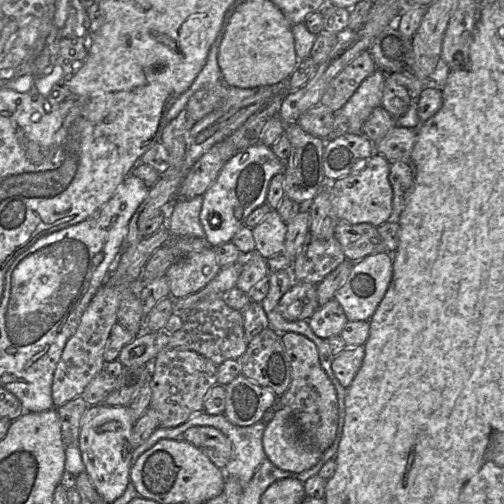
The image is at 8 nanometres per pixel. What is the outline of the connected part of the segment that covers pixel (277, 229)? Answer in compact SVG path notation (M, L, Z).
M271 210L265 218L252 229L255 250L269 259L281 254L284 249L287 223L276 210Z

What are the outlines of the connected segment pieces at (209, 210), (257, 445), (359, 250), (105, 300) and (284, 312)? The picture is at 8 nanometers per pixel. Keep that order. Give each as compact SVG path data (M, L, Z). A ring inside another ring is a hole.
M261 142L238 152L224 164L214 183L202 195L199 218L205 239L212 248L231 242L249 214L266 203L269 183L273 176L283 173L284 167L285 161L278 159L271 148ZM213 214L219 215L218 227L212 227L209 223Z
M201 412L192 416L188 421L177 427L158 428L146 441L144 441L139 447L134 449L134 451L132 452L132 464L142 453L150 449L160 440L179 440L182 439L183 433L191 427L210 426L221 431L231 441L232 454L223 471L225 476L237 479L244 488L250 482L256 470L259 468L263 460L266 458L266 454L262 445L262 437L266 425L267 424L265 424L264 422L258 422L251 426L237 426L232 424L225 417L224 414L215 416L209 415L206 412Z
M338 220L334 237L340 243L345 259L351 262L357 262L369 255L387 252L378 228L371 224L350 224Z
M139 279L130 284L106 285L98 289L84 311L74 334L68 339L53 374L51 386L54 408L58 408L76 397L80 397L86 386L104 369L104 351L111 328L117 323L117 311L121 301L138 296L144 282Z
M293 282L276 306L276 312L289 322L308 321L318 307L317 285Z

